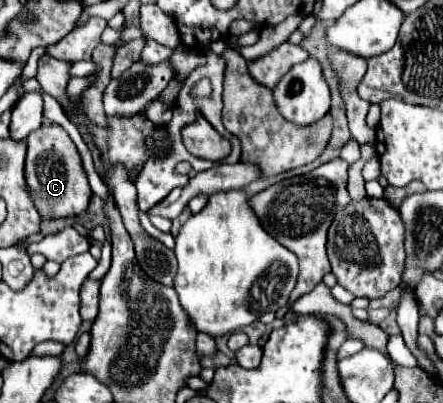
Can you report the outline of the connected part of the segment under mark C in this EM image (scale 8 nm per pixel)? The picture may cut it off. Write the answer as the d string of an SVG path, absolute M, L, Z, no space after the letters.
M44 125L34 131L28 139L28 155L26 155L26 187L32 191L32 201L40 211L42 219L62 219L82 215L88 209L92 189L88 185L86 173L82 169L82 159L76 151L76 145L68 137L68 133L60 125Z

